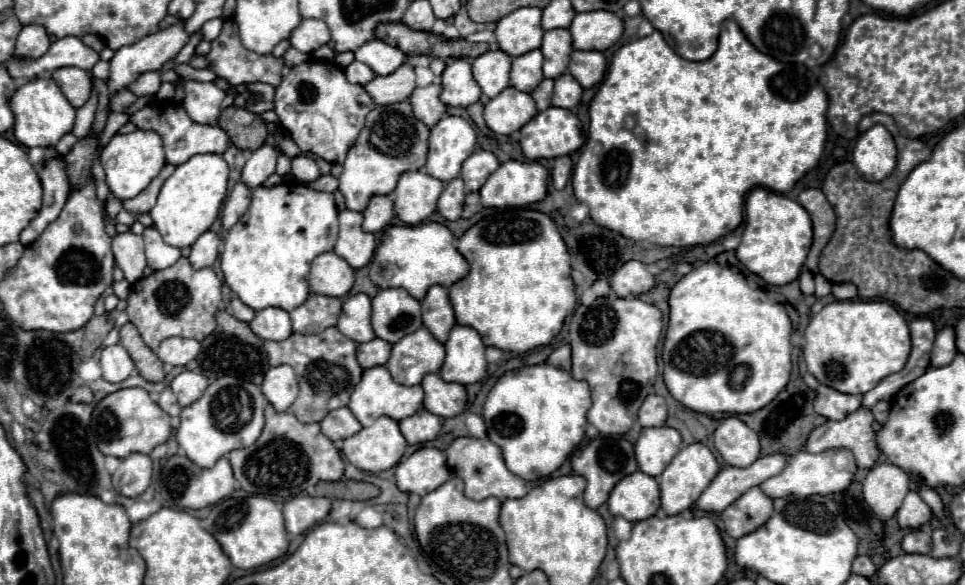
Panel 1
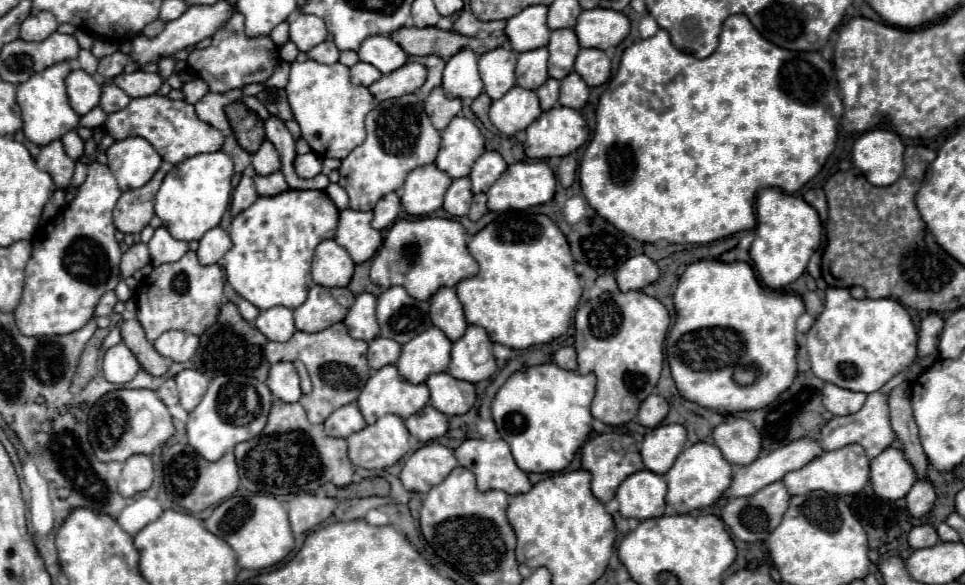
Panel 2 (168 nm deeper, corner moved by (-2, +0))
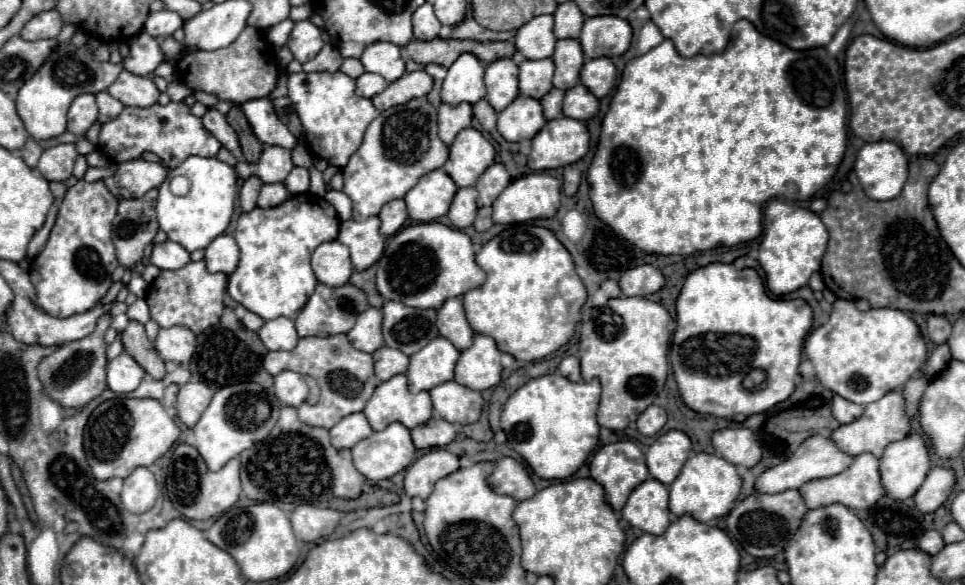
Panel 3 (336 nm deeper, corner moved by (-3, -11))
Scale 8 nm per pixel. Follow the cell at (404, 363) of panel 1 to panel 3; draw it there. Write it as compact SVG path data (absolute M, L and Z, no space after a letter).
M433 338L425 348L421 348L417 354L409 356L409 368L407 368L407 380L411 392L423 392L431 390L433 386L441 382L453 380L453 368L459 358L459 350L447 340L447 338Z

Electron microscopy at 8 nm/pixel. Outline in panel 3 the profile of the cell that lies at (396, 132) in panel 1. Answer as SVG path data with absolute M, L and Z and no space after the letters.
M415 98L403 106L383 110L369 124L361 148L341 170L345 180L343 192L353 202L353 220L375 216L383 204L403 198L423 174L441 168L447 156L449 146L445 146L437 136L437 110L427 102L427 98Z

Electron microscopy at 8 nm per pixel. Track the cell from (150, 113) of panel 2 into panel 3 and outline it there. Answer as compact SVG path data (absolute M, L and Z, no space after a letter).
M169 102L167 106L153 104L149 108L131 108L127 106L113 122L105 122L99 132L99 150L109 156L113 162L125 162L139 158L143 152L153 152L161 158L167 170L175 170L189 156L213 158L217 156L221 144L213 134L209 134L201 118L189 112L189 106L183 102Z

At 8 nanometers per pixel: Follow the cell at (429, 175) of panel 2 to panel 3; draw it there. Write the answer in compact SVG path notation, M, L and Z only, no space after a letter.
M441 168L425 174L405 196L409 218L415 222L433 222L445 216L455 192L455 182Z

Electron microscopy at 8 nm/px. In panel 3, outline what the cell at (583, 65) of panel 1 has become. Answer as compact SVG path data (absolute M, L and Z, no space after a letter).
M593 58L585 60L585 66L581 70L581 84L587 86L593 96L603 98L613 90L615 76L617 70L609 58Z

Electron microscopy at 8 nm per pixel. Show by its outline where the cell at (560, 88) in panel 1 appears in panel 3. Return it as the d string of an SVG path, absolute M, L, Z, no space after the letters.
M577 84L565 92L563 114L575 120L589 120L599 110L599 100L583 86Z

